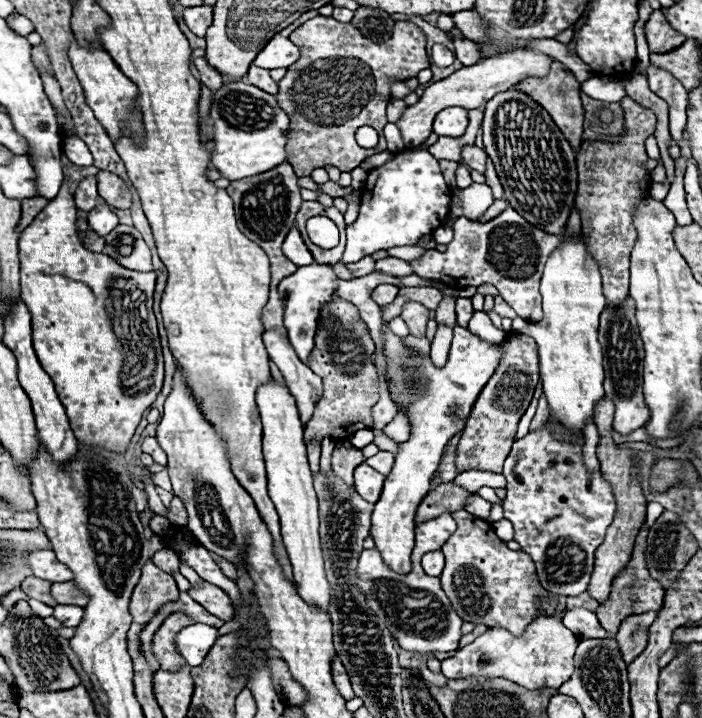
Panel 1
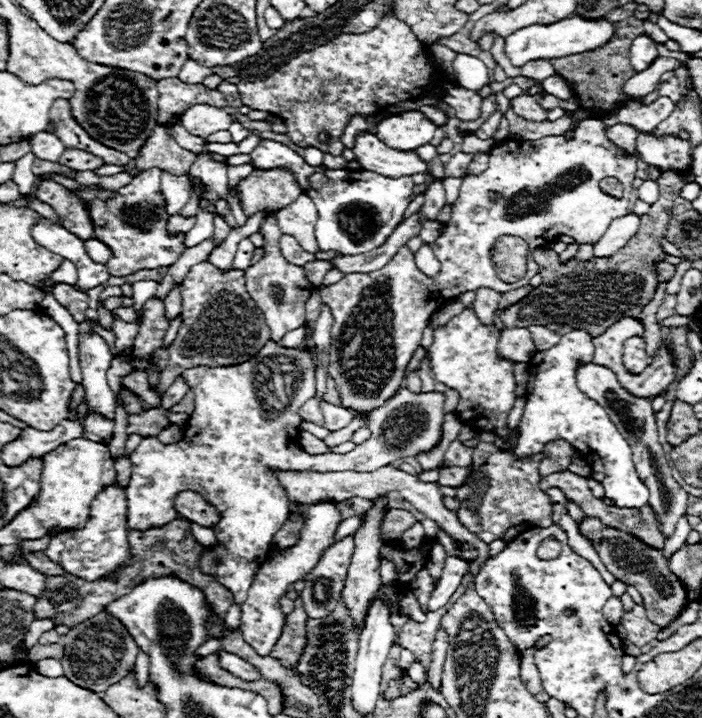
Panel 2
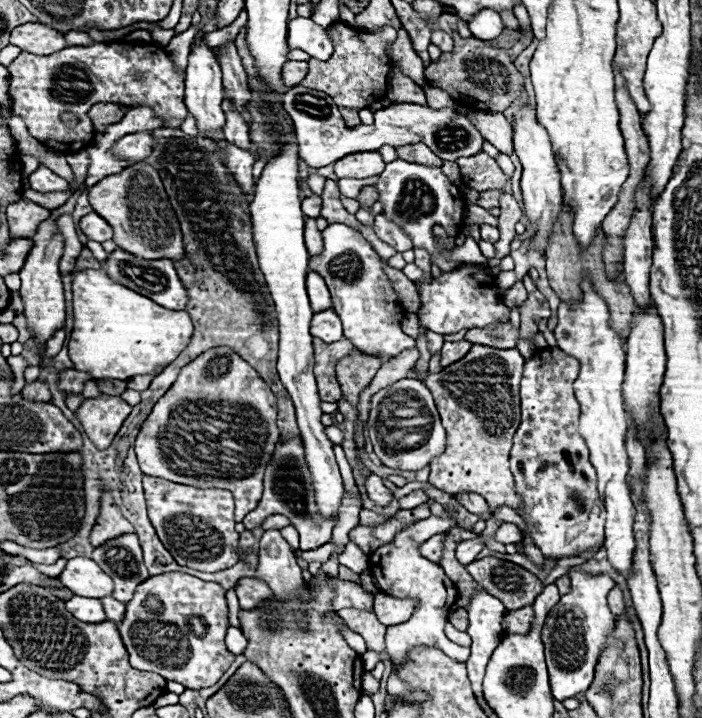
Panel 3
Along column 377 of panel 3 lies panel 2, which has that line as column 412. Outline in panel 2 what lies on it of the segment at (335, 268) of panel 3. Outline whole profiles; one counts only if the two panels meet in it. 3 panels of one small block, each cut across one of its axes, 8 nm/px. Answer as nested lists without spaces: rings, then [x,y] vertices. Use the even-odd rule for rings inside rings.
[[[584,120],[572,140],[566,140],[564,136],[548,136],[540,140],[504,140],[504,144],[496,144],[490,150],[490,162],[488,168],[478,176],[464,176],[460,196],[452,206],[450,222],[442,230],[442,236],[438,238],[438,254],[442,260],[442,270],[436,276],[426,276],[420,272],[414,264],[414,254],[404,244],[392,260],[374,272],[356,272],[346,274],[340,282],[320,288],[322,300],[330,306],[334,324],[332,324],[332,340],[330,340],[330,374],[336,380],[336,386],[342,394],[342,404],[352,406],[358,412],[376,410],[402,386],[406,364],[410,362],[414,350],[420,346],[422,330],[432,318],[432,314],[446,304],[448,300],[456,298],[462,292],[478,290],[478,288],[492,288],[496,292],[514,290],[520,286],[526,286],[534,274],[540,272],[538,264],[532,260],[532,250],[538,246],[544,246],[552,236],[568,234],[576,241],[596,244],[610,222],[614,218],[620,218],[630,212],[628,198],[612,198],[606,196],[600,190],[600,180],[606,176],[614,176],[618,180],[634,180],[636,178],[636,156],[626,156],[624,152],[616,150],[616,146],[610,144],[604,132],[604,124],[600,120]],[[490,192],[498,192],[500,200],[492,202]],[[500,236],[518,236],[526,240],[528,244],[528,256],[526,256],[526,274],[518,282],[502,282],[496,276],[494,262],[492,262],[492,248]]]

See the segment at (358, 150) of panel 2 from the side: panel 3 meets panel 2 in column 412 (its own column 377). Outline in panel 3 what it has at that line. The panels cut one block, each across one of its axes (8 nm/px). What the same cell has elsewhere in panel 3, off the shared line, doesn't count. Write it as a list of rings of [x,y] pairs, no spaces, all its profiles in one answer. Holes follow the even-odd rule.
[[[378,152],[374,154],[348,154],[334,164],[338,178],[370,178],[378,176],[384,170],[384,162]]]

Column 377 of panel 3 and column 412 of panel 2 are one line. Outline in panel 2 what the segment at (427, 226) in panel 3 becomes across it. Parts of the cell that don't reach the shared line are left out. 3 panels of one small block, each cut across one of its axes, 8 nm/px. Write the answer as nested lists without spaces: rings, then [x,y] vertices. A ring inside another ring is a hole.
[[[262,140],[252,150],[250,156],[256,168],[260,170],[282,168],[282,166],[288,166],[294,170],[302,192],[308,194],[316,204],[316,210],[318,210],[316,242],[318,242],[318,250],[322,252],[332,250],[344,256],[352,256],[352,254],[364,254],[364,250],[382,246],[398,226],[404,210],[408,208],[410,194],[414,188],[410,176],[388,178],[368,170],[350,172],[350,170],[330,170],[326,166],[310,166],[288,146],[274,140]]]

